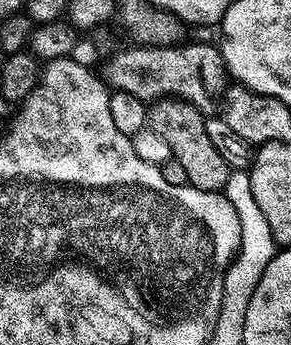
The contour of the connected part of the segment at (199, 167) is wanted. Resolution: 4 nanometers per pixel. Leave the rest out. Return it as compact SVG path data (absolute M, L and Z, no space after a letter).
M161 100L150 107L150 126L154 133L158 133L158 137L166 140L166 145L170 145L172 158L186 169L187 186L197 187L203 191L223 192L230 168L222 153L218 153L218 149L210 145L204 121L205 116L199 107L192 107L189 103L182 103L179 100Z

